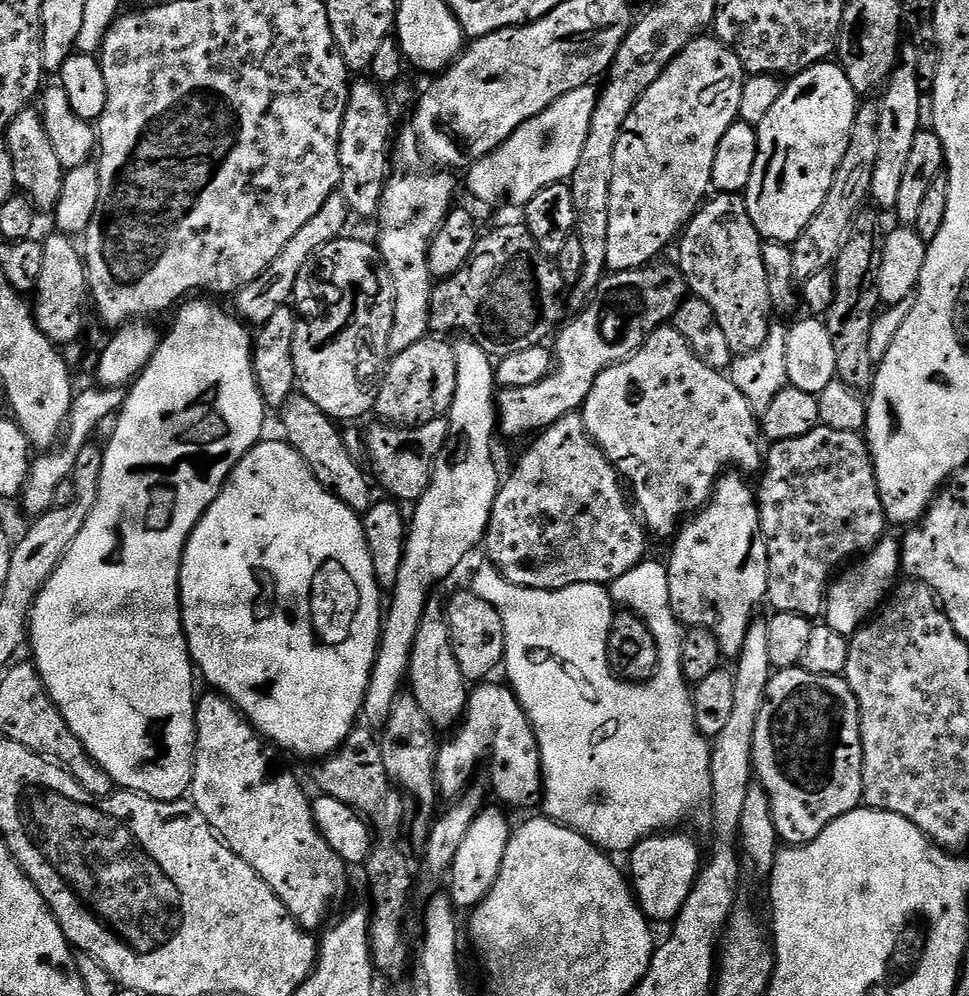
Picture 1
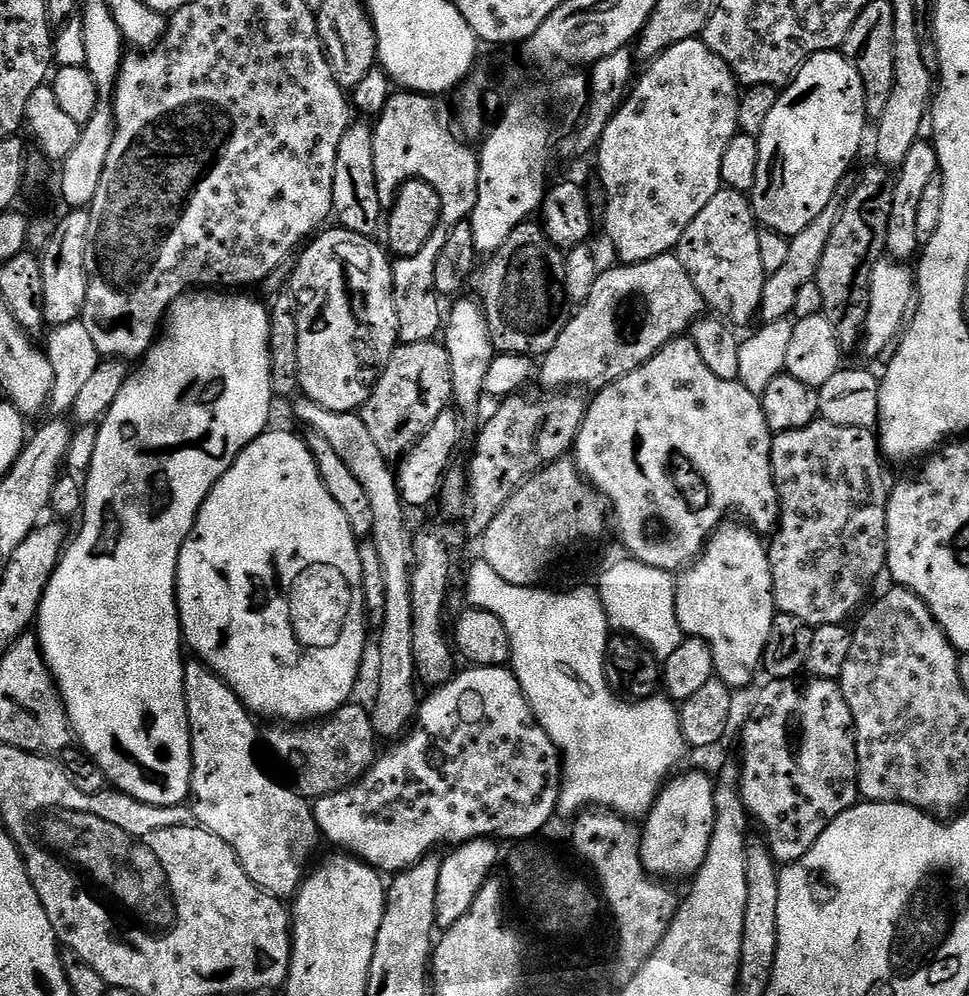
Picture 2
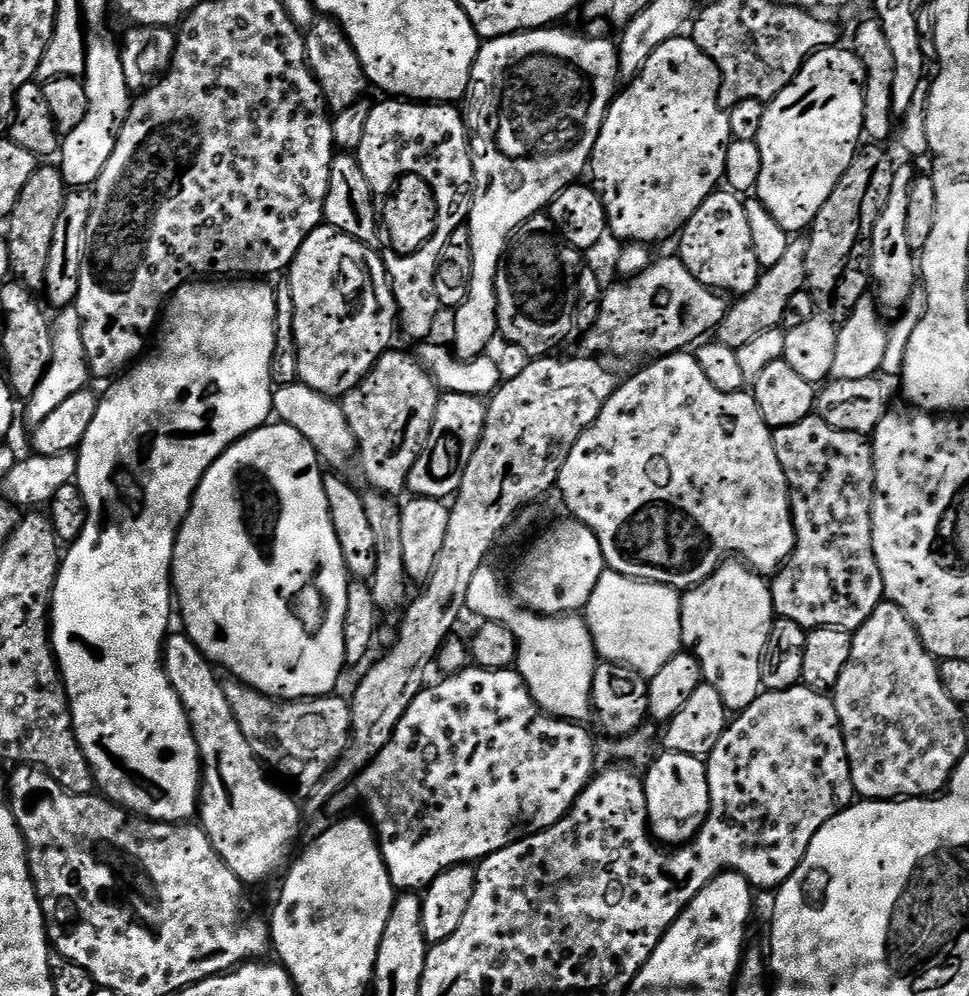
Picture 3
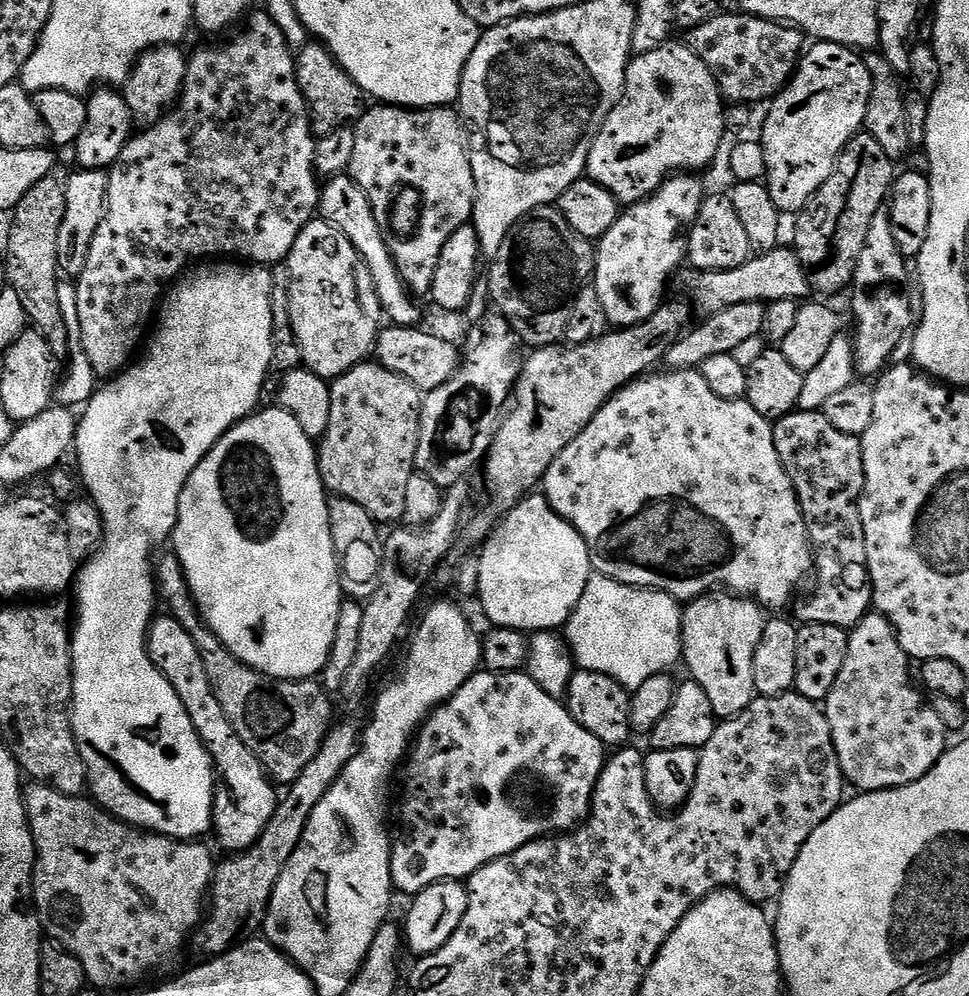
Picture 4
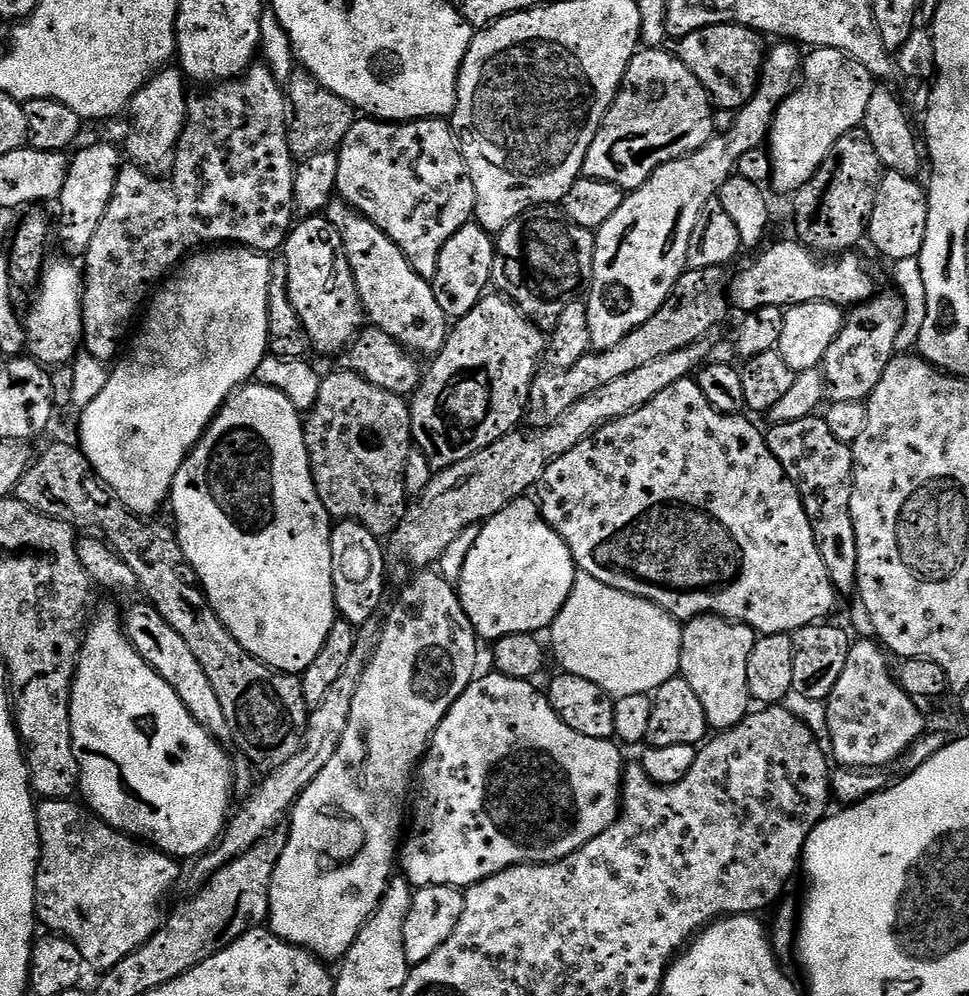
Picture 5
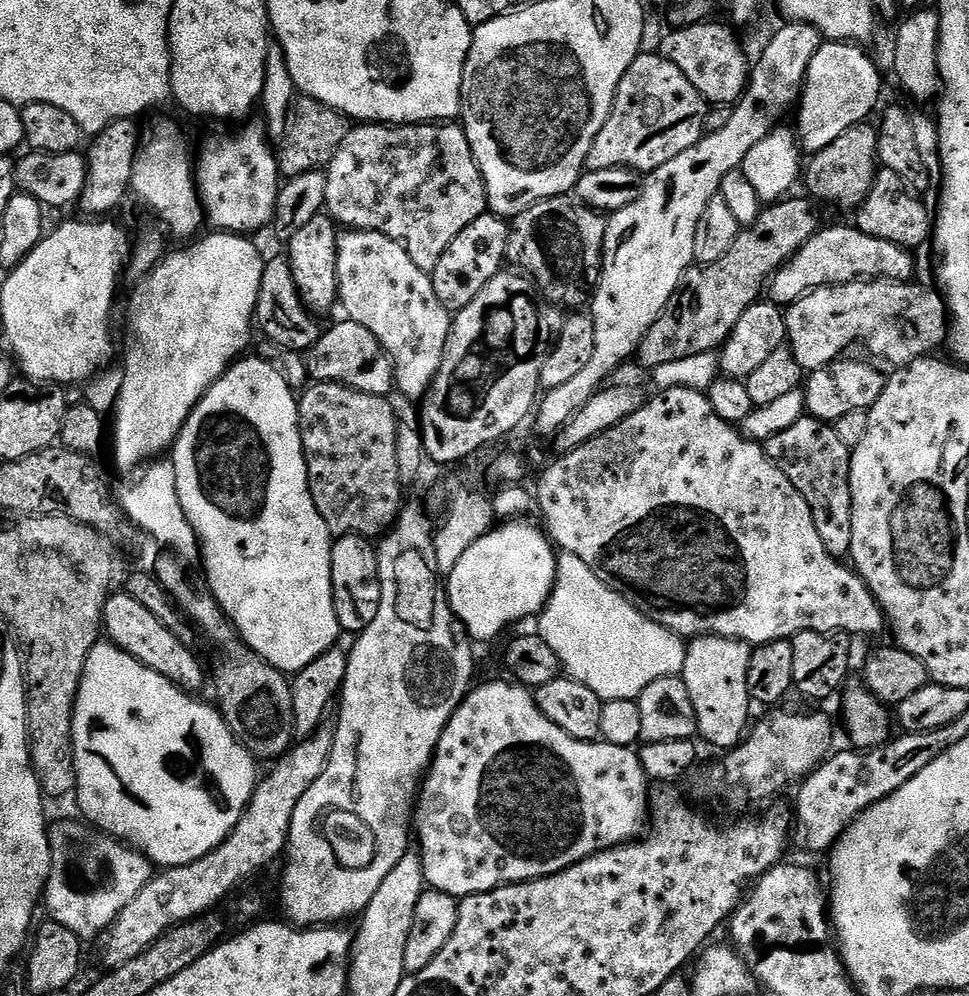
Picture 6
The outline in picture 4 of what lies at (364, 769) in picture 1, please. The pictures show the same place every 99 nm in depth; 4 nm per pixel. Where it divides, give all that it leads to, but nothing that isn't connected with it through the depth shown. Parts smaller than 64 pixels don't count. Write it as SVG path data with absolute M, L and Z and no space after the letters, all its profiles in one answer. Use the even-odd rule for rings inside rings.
M168 554L161 560L159 557L154 564L154 575L159 599L168 603L167 615L173 616L182 630L194 638L194 646L198 646L198 654L202 654L202 662L206 666L206 678L210 678L214 698L222 702L222 710L226 710L230 726L234 726L238 738L242 738L245 746L256 755L265 773L277 785L290 786L302 774L302 770L310 766L334 727L333 697L319 679L275 680L246 666L237 656L230 654L230 650L226 650L224 643L200 617L196 600L188 590L184 567L175 554Z

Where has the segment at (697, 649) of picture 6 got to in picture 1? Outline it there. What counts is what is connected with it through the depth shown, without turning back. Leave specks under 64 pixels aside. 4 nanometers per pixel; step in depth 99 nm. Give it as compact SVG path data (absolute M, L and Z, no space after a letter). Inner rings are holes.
M725 474L716 481L716 487L712 489L712 497L708 499L708 503L677 531L674 539L671 541L671 544L673 543L672 557L666 560L668 581L670 582L670 606L674 610L674 614L680 619L681 624L688 628L705 628L706 630L710 630L710 634L714 634L714 638L718 638L718 646L720 647L721 653L723 653L725 657L729 656L729 658L739 656L742 650L742 642L748 633L748 627L754 623L755 616L752 615L755 614L756 607L758 607L759 604L763 605L765 603L768 594L768 547L766 546L764 535L760 529L760 506L758 503L758 496L754 491L753 485L751 488L751 486L744 481L747 479L745 479L743 475L735 475L736 476Z

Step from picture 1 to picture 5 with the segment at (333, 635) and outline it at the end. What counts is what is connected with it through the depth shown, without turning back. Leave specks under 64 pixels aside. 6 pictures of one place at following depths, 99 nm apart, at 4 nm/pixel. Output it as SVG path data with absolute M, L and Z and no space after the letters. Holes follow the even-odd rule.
M249 382L233 392L232 396L220 412L212 420L212 424L204 431L204 436L192 448L190 455L184 459L178 474L172 483L170 508L176 515L174 531L180 537L180 545L188 559L188 565L196 571L200 586L208 596L208 601L214 606L218 618L238 638L241 646L250 653L255 660L260 660L280 672L303 674L318 658L318 650L326 646L326 638L338 618L336 599L334 598L334 578L332 577L332 551L330 538L334 527L333 517L328 515L326 506L322 506L322 498L318 498L318 490L314 486L314 478L310 470L310 458L304 441L304 425L301 412L278 390L265 384Z

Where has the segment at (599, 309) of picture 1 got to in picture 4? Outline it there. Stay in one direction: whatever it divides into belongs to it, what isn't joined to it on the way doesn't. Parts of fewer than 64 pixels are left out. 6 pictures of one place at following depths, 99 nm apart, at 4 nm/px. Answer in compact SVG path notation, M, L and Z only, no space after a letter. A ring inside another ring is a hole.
M777 246L769 252L753 255L745 264L734 270L696 274L696 277L688 284L689 290L692 291L690 303L693 309L701 317L707 318L718 314L718 310L726 310L742 302L764 304L774 300L803 301L805 299L803 296L810 292L808 275L804 272L804 263L797 258L791 247L784 247Z

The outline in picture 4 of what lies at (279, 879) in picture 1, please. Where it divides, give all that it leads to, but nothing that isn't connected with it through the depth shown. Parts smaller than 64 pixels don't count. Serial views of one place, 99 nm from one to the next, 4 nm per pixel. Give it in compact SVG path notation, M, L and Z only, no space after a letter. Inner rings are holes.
M160 615L153 619L148 630L148 653L156 669L174 686L182 706L186 706L186 714L190 714L190 722L194 730L200 735L200 741L205 744L212 755L212 762L216 769L216 801L212 803L214 836L216 832L221 846L226 850L225 853L244 852L250 846L254 846L254 842L258 842L258 838L266 830L270 820L274 818L278 803L278 792L277 796L275 792L277 789L266 775L256 755L245 746L242 738L238 738L234 726L230 726L230 718L226 718L226 710L222 710L222 702L214 698L214 690L210 686L210 678L206 678L206 666L202 662L202 654L198 654L198 646L194 646L194 638L190 638L190 634L182 630L182 626L173 616Z

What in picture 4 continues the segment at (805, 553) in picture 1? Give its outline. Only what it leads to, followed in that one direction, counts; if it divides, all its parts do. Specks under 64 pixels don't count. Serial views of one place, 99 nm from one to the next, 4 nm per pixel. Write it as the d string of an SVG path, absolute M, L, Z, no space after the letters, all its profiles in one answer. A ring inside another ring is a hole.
M794 411L789 416L772 424L774 446L778 450L778 458L788 472L792 489L800 503L804 515L804 525L808 531L808 543L812 546L812 562L816 589L800 605L797 603L795 619L800 624L821 624L822 626L838 626L851 630L868 615L873 607L872 579L868 573L866 558L866 534L862 530L860 517L860 495L864 489L864 467L862 466L862 446L859 436L842 434L842 430L834 430L823 411Z

